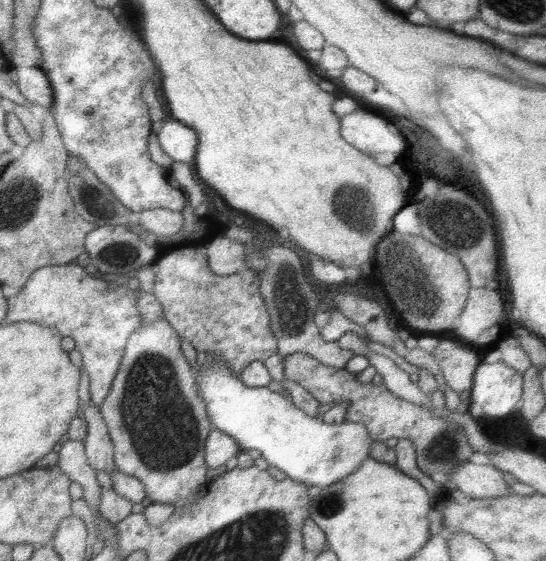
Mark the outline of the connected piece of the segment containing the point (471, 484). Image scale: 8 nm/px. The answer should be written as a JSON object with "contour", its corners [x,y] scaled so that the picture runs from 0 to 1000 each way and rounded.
{"contour":[[[852,824],[841,827],[841,834],[833,834],[830,845],[822,845],[822,866],[826,870],[841,870],[844,881],[859,881],[863,888],[896,888],[896,884],[936,884],[936,873],[918,845],[918,838],[910,838],[907,831],[885,831],[874,824]]]}

